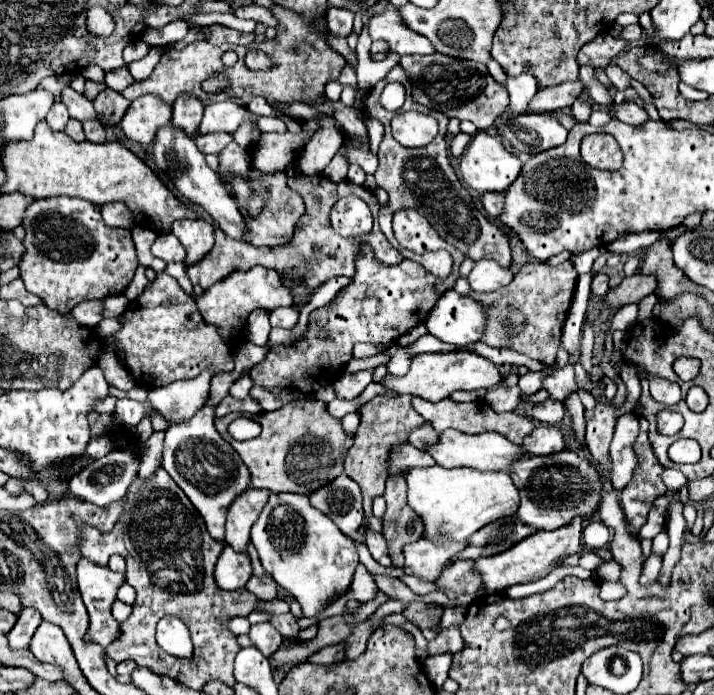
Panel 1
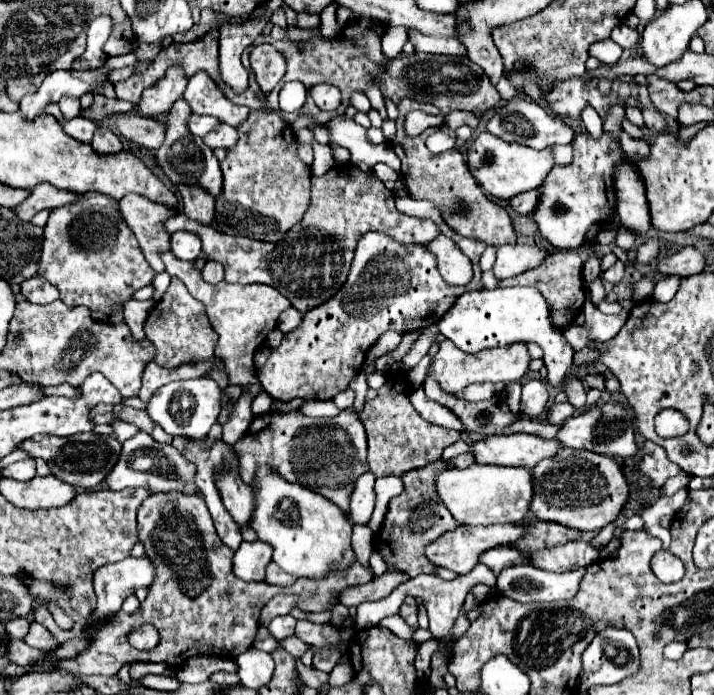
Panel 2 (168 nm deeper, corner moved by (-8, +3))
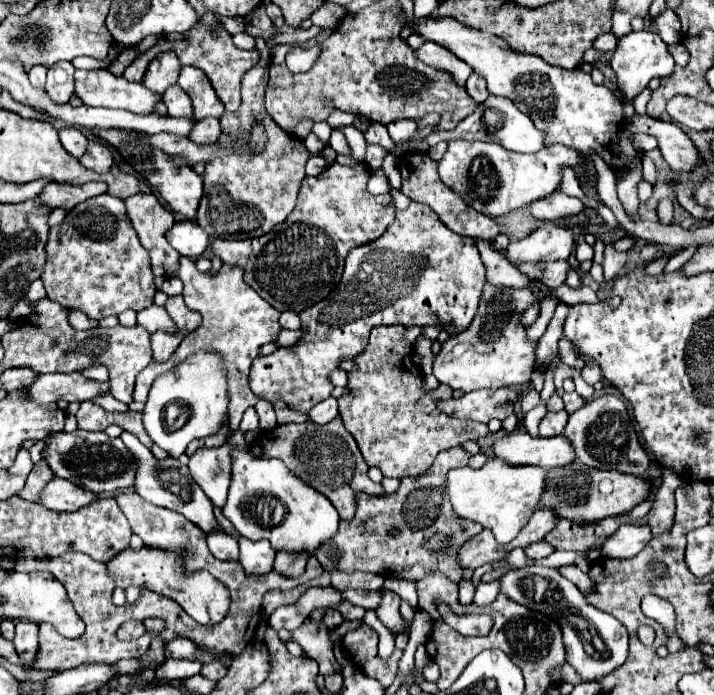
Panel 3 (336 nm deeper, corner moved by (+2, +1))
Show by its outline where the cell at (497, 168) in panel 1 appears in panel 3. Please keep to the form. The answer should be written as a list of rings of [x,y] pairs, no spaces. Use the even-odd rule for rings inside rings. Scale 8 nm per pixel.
[[[452,139],[448,141],[448,149],[438,163],[438,173],[444,185],[452,187],[452,191],[458,193],[472,209],[494,219],[556,193],[562,183],[564,167],[570,167],[580,183],[588,181],[584,157],[572,147],[556,145],[544,147],[536,153],[510,153],[496,143]]]

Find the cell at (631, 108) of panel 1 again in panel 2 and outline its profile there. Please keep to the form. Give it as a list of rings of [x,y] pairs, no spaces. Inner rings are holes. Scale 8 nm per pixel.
[[[644,109],[642,115],[644,115],[644,123],[646,123],[648,129],[652,129],[652,131],[656,131],[656,133],[660,133],[662,129],[666,129],[664,115],[660,115],[656,109]]]

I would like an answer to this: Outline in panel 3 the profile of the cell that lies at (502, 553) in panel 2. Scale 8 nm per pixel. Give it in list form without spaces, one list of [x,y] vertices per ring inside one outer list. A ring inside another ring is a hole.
[[[538,541],[538,543],[534,543],[534,545],[530,545],[528,549],[526,549],[526,555],[528,555],[528,559],[532,559],[532,561],[538,561],[538,559],[544,559],[544,557],[548,557],[550,553],[554,553],[554,547],[546,541]]]

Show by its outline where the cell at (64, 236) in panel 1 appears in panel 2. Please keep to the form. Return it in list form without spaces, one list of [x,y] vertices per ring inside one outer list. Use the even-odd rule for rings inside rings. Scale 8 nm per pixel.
[[[82,193],[78,201],[50,211],[44,227],[38,277],[60,291],[60,299],[70,305],[84,305],[90,311],[110,313],[114,303],[132,299],[132,293],[152,283],[154,271],[142,257],[140,245],[122,221],[118,201],[102,193]]]

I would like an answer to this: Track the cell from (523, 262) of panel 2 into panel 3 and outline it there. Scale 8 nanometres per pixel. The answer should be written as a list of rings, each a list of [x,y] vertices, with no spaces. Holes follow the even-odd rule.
[[[544,223],[528,237],[508,245],[512,263],[568,259],[576,247],[574,233],[564,223]]]

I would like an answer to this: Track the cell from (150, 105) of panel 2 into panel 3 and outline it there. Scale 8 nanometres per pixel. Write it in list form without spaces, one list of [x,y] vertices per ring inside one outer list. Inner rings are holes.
[[[172,51],[160,53],[156,59],[152,59],[142,83],[148,83],[148,87],[152,87],[152,91],[164,93],[168,85],[178,81],[180,67],[182,65],[180,65],[176,53],[172,53]]]

